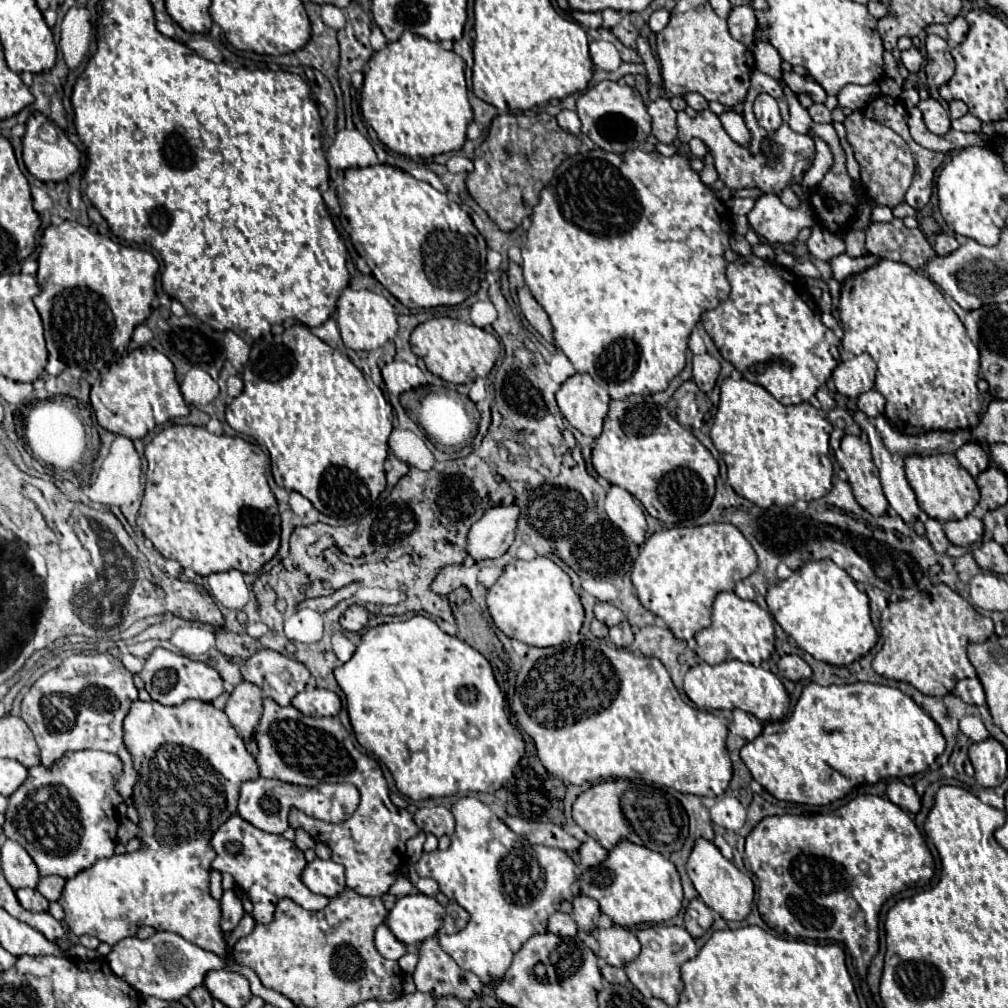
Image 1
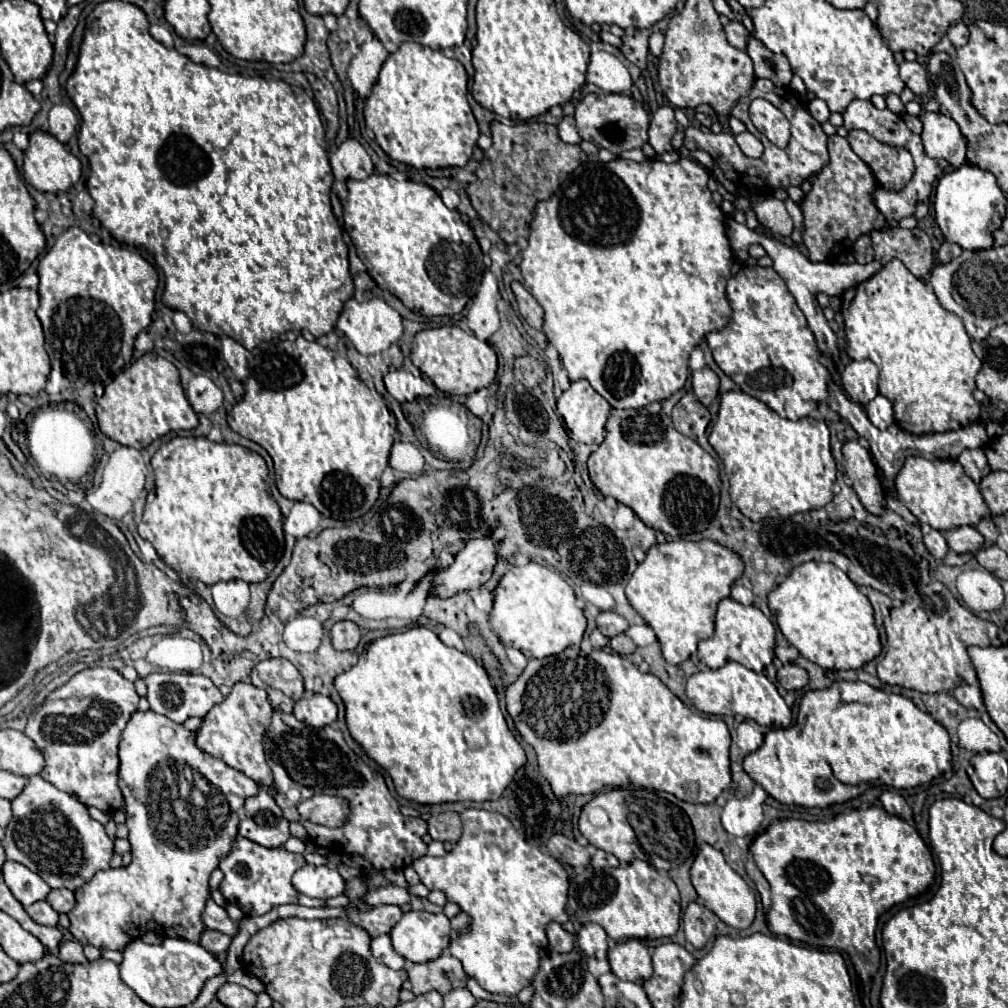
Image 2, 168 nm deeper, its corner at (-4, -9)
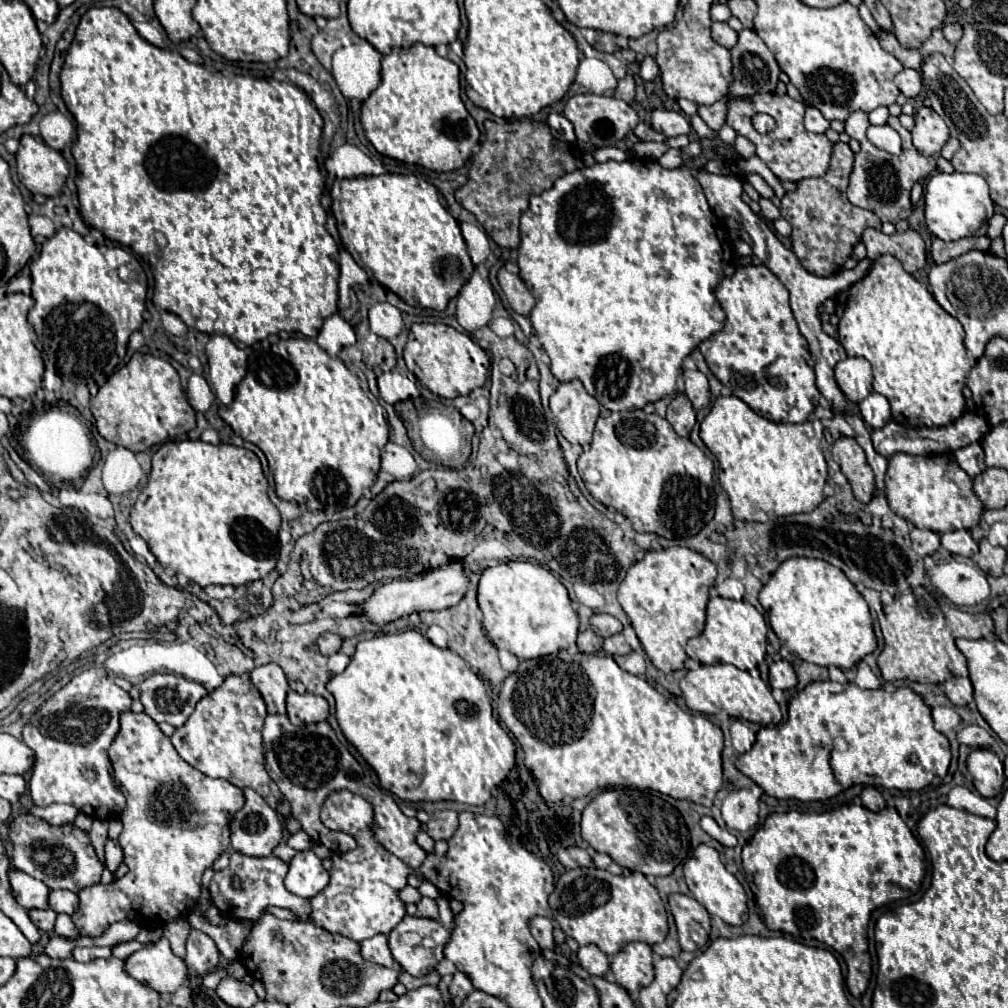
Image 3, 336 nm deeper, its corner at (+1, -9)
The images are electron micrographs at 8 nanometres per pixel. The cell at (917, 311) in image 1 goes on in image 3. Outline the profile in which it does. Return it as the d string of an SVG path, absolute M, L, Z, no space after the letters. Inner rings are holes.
M878 256L878 260L872 262L870 272L848 290L838 324L838 340L844 346L846 358L860 356L872 364L874 392L888 398L892 418L898 424L910 428L948 426L962 416L962 388L972 370L972 362L964 348L964 328L934 300L928 286L910 276L894 256Z

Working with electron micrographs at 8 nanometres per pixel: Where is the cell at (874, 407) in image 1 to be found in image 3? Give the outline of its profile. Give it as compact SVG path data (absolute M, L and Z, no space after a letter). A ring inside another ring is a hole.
M872 392L866 400L862 400L858 404L858 410L864 422L872 428L882 428L890 420L890 404L882 394L876 392Z

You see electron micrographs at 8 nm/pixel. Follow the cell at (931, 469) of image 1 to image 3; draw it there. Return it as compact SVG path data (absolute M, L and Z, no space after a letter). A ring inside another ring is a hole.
M952 452L930 456L894 454L886 470L886 500L896 516L910 520L916 528L930 528L938 534L970 530L984 512L984 504L972 490L972 478L958 466Z

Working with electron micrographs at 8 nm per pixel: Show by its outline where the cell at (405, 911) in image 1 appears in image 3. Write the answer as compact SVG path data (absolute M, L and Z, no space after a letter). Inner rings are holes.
M406 916L390 934L388 934L388 944L394 960L412 976L426 976L430 974L438 962L444 958L444 946L450 938L450 932L436 920L430 918L416 918L416 916Z

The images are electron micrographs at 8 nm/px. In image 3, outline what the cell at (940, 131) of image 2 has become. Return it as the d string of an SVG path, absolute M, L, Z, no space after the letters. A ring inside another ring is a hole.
M922 106L914 114L914 120L916 120L912 128L914 148L924 156L938 154L950 138L946 122L932 108L926 108L926 106Z

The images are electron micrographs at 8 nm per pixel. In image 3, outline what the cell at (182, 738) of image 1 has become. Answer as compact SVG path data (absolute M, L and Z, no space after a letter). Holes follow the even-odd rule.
M124 712L120 716L120 732L112 742L108 756L114 768L114 780L126 796L126 808L122 812L124 828L118 844L124 852L124 864L128 866L128 872L108 886L94 884L78 892L80 906L72 918L80 930L80 936L98 936L104 932L104 928L118 920L134 920L144 928L158 928L188 914L200 896L204 870L210 868L214 860L230 848L230 814L238 812L238 808L244 804L244 794L238 786L220 778L204 776L186 760L182 760L170 738L164 736L158 724L144 712Z

